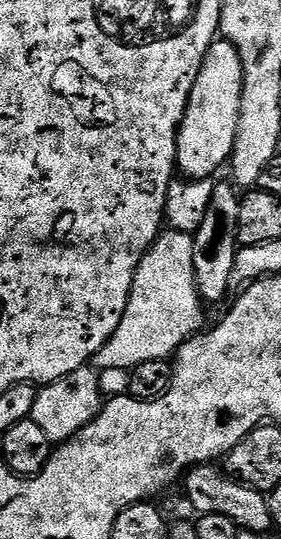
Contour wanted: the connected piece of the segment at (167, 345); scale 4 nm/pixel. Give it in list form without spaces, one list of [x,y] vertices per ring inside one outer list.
[[[190,179],[175,180],[169,186],[165,205],[166,223],[187,234],[176,234],[166,229],[157,235],[143,256],[135,272],[127,312],[123,312],[123,320],[119,320],[119,328],[115,328],[111,340],[107,340],[107,344],[103,344],[97,353],[95,366],[98,371],[107,368],[132,371],[134,366],[147,360],[172,359],[177,349],[202,329],[203,299],[197,292],[197,277],[193,271],[193,239],[189,234],[196,233],[203,222],[210,207],[214,185],[212,179]]]

